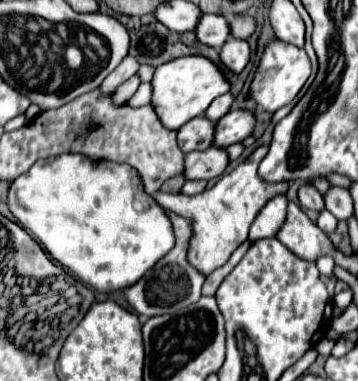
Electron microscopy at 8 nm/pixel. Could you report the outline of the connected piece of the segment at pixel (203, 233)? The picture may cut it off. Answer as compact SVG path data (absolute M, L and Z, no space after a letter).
M260 146L254 150L242 164L238 164L230 174L224 174L210 190L204 190L198 196L184 196L184 194L154 194L156 202L160 202L162 208L168 208L176 212L182 218L190 220L192 226L192 238L188 242L188 260L190 266L194 266L200 274L208 276L216 268L224 266L232 252L248 238L248 228L256 214L262 210L262 206L272 200L278 194L288 192L288 182L278 184L266 184L258 178L258 164L266 156L268 146Z

